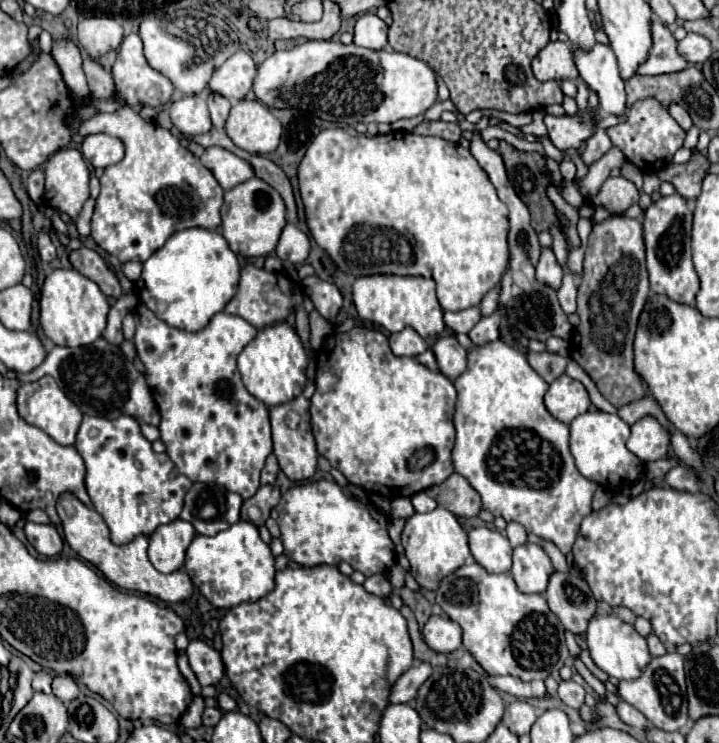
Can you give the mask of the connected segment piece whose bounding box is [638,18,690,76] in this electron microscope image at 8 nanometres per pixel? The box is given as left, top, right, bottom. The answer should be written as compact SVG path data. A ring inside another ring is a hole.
M652 20L652 50L648 60L638 68L640 74L668 74L668 72L678 72L688 68L690 64L680 58L678 50L676 50L676 38L672 36L672 32L660 22L660 20Z

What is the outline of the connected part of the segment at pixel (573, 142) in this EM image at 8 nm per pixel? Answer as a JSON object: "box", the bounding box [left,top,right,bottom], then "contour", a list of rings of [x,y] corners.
{"box":[544,112,592,150],"contour":[[[586,112],[584,116],[552,116],[547,114],[544,124],[548,128],[548,138],[560,150],[576,150],[582,140],[588,140],[592,134],[592,114]]]}

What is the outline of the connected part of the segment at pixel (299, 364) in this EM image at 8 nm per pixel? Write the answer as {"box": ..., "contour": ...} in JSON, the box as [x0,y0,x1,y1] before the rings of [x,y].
{"box":[238,322,308,408],"contour":[[[286,322],[258,330],[256,338],[238,356],[238,370],[242,374],[244,386],[268,408],[292,402],[292,398],[302,394],[306,386],[306,366],[308,356],[304,346],[294,328]]]}

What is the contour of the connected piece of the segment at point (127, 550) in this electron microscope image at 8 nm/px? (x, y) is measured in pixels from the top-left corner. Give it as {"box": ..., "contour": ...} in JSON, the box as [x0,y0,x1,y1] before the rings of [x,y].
{"box":[56,492,194,604],"contour":[[[68,492],[58,498],[56,508],[58,508],[58,516],[62,520],[64,536],[66,536],[66,542],[70,544],[70,548],[80,558],[84,558],[86,562],[96,566],[112,584],[116,584],[124,590],[150,594],[158,600],[164,600],[166,604],[178,604],[178,602],[192,598],[194,584],[184,570],[176,570],[172,574],[162,574],[152,566],[152,562],[148,558],[148,538],[146,536],[138,536],[136,540],[132,540],[130,544],[124,544],[124,546],[112,544],[102,516],[96,510],[84,506],[74,494],[68,494]]]}

